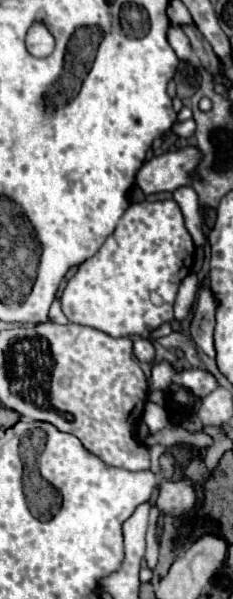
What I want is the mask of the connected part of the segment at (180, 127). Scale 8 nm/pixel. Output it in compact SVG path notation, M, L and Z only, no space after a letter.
M193 118L184 122L176 122L173 127L171 127L172 133L181 138L191 137L194 134L195 129L196 123Z

